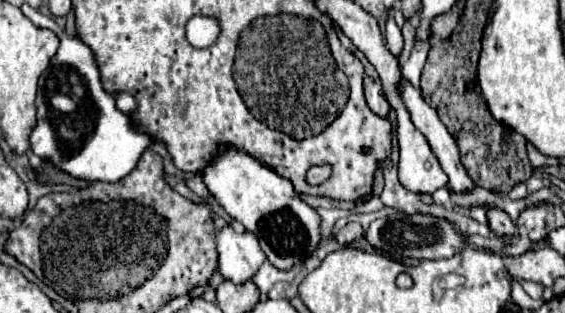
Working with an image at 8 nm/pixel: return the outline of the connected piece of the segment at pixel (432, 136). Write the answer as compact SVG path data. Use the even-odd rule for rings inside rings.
M401 78L401 100L403 100L405 108L409 110L413 124L427 138L431 150L435 152L435 156L441 162L441 168L449 176L447 188L451 188L455 192L473 188L473 182L467 176L461 160L459 160L459 150L457 150L453 136L449 134L445 124L439 120L437 112L423 100L419 88L415 88L407 78Z

